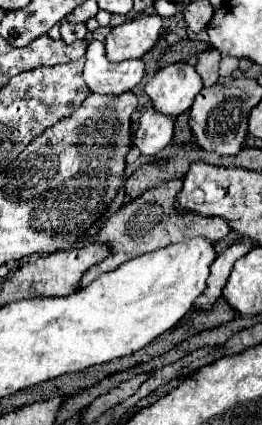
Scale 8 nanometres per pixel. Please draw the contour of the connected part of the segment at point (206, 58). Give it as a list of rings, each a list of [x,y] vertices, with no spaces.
[[[206,50],[198,56],[196,72],[200,74],[204,86],[214,86],[218,82],[218,62],[220,62],[220,52],[216,50]]]

